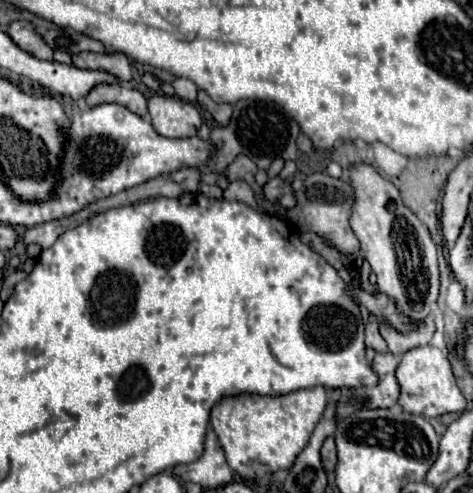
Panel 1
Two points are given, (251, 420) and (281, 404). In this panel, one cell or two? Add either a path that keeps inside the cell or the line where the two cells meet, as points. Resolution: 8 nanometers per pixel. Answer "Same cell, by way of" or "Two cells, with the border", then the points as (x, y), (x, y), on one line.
Same cell, by way of (269, 416)

